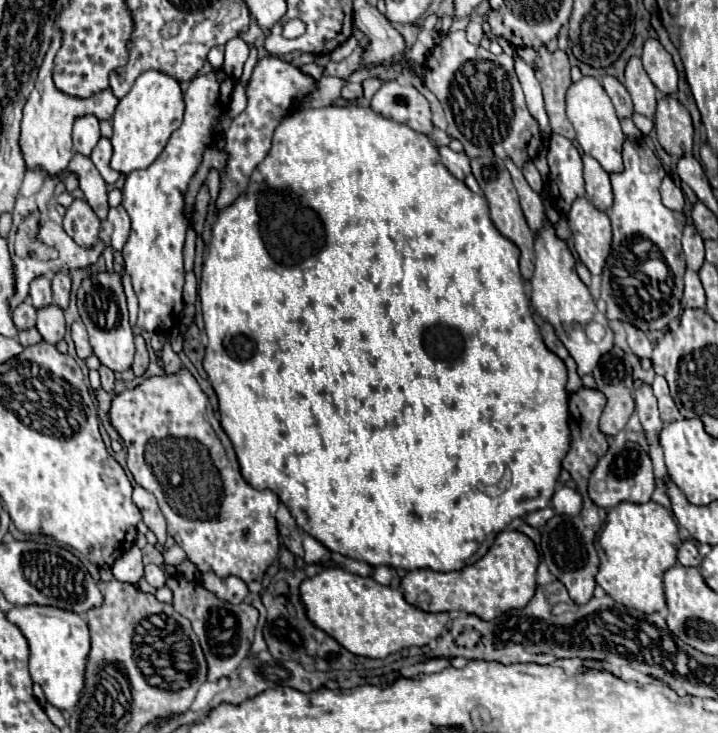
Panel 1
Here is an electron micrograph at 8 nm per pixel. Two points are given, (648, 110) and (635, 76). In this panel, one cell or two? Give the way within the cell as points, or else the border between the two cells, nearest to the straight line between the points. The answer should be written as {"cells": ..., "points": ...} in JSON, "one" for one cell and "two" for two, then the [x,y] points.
{"cells":"one","points":[[647,110],[632,87]]}

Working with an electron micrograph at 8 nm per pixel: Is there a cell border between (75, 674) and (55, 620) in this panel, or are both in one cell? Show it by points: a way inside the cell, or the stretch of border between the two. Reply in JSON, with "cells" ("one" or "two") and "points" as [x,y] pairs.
{"cells":"one","points":[[66,646]]}

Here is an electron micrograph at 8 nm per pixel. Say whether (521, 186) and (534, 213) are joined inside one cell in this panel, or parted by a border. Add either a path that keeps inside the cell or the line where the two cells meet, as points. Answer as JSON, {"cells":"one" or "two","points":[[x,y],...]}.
{"cells":"one","points":[[534,199]]}

